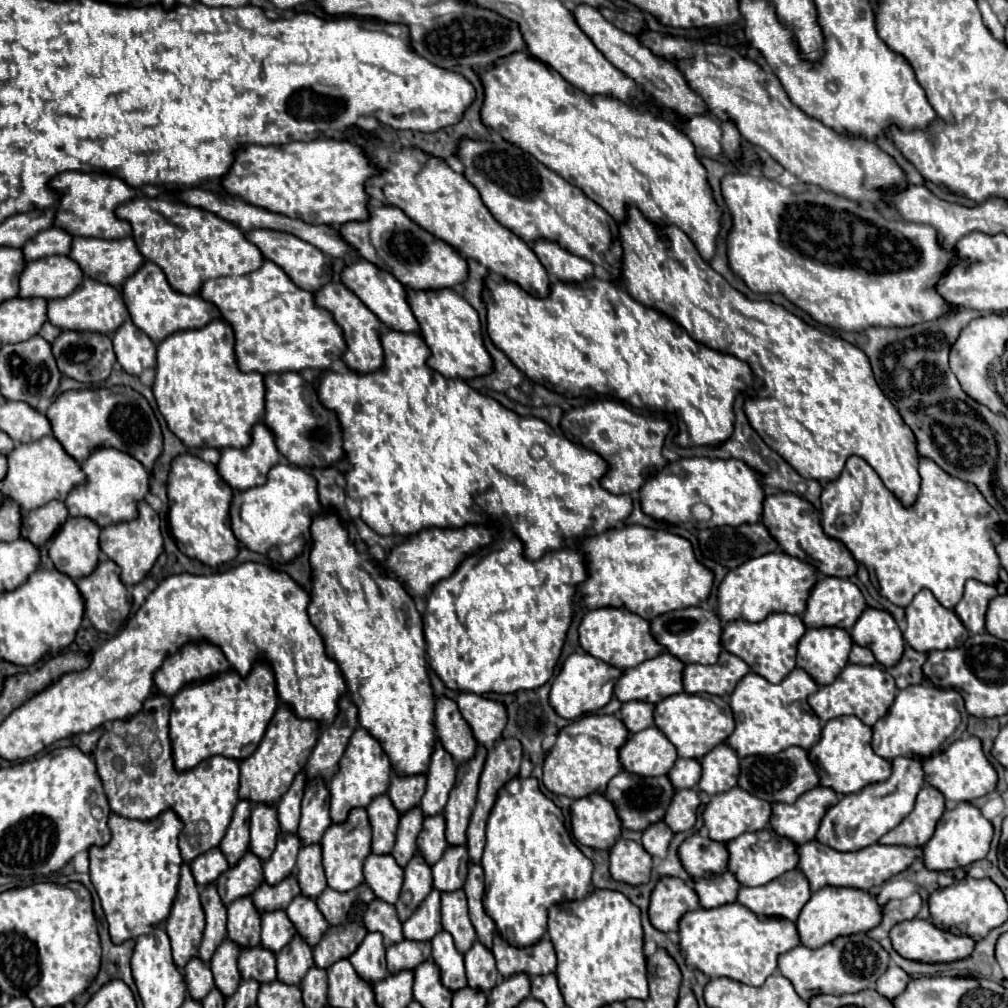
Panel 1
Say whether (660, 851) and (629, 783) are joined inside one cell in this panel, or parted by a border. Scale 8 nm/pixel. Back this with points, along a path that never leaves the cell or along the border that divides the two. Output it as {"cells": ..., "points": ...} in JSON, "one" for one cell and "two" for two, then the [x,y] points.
{"cells":"two","points":[[642,832],[646,828],[648,828],[650,824],[656,824],[656,822],[663,821]]}

